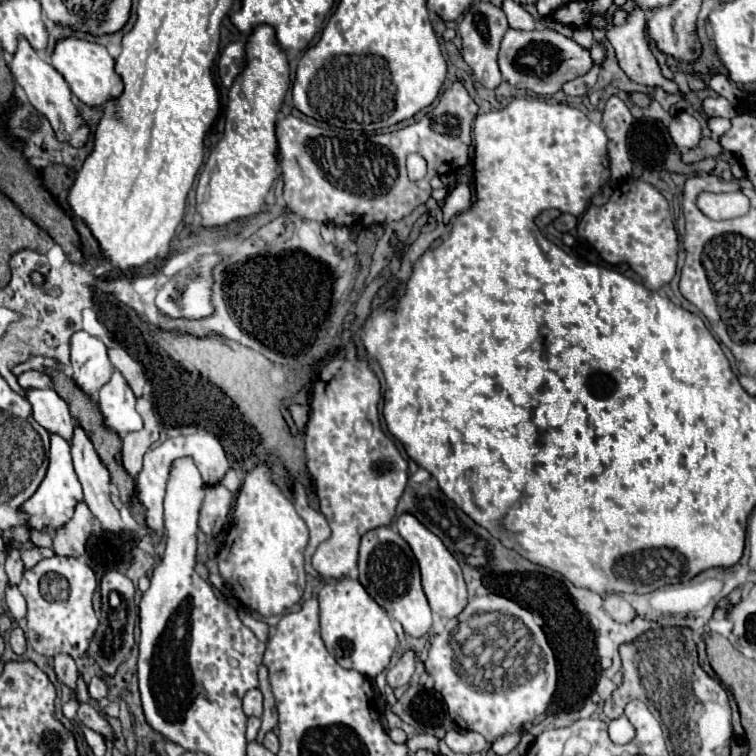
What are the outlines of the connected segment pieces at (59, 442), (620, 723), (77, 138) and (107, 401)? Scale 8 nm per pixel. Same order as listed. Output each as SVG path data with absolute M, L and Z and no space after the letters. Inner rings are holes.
M51 434L51 450L49 450L49 468L47 474L41 482L41 486L37 488L37 492L23 504L23 510L27 514L31 514L27 528L37 528L43 530L47 534L53 536L53 530L57 530L59 526L63 526L75 510L75 504L83 498L81 492L81 484L77 480L77 474L73 470L73 462L71 462L71 452L69 452L69 442L57 434Z
M625 716L609 722L609 738L615 744L629 744L633 740L633 736L635 736L635 728L631 726L631 722Z
M19 40L19 46L17 46L17 52L15 56L11 58L11 72L13 72L13 78L17 80L17 84L25 90L27 94L27 100L33 104L33 108L43 114L53 130L55 130L55 136L57 140L61 142L67 142L71 144L73 148L83 148L89 140L89 134L91 134L91 128L89 124L83 120L79 108L73 104L73 94L65 82L65 78L51 66L47 64L39 52L35 52L27 40Z
M113 370L109 384L99 392L99 408L105 416L105 424L119 436L127 436L129 432L143 428L143 420L135 408L133 390L117 370Z

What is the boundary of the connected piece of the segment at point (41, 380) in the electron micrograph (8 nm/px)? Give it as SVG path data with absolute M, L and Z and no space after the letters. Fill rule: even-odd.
M27 370L19 376L19 384L21 388L51 388L51 376L47 372L41 370Z

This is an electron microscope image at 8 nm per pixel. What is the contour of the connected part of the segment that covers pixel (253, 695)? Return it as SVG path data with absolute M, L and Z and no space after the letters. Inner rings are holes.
M255 688L255 690L249 690L243 698L243 712L245 716L261 716L263 714L263 696L261 692Z

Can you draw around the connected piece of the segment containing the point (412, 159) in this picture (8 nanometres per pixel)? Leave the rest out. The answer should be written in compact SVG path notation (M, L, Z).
M409 154L407 156L407 174L409 174L409 180L417 182L425 176L427 172L427 164L425 164L425 158L423 156L417 156L417 154Z

